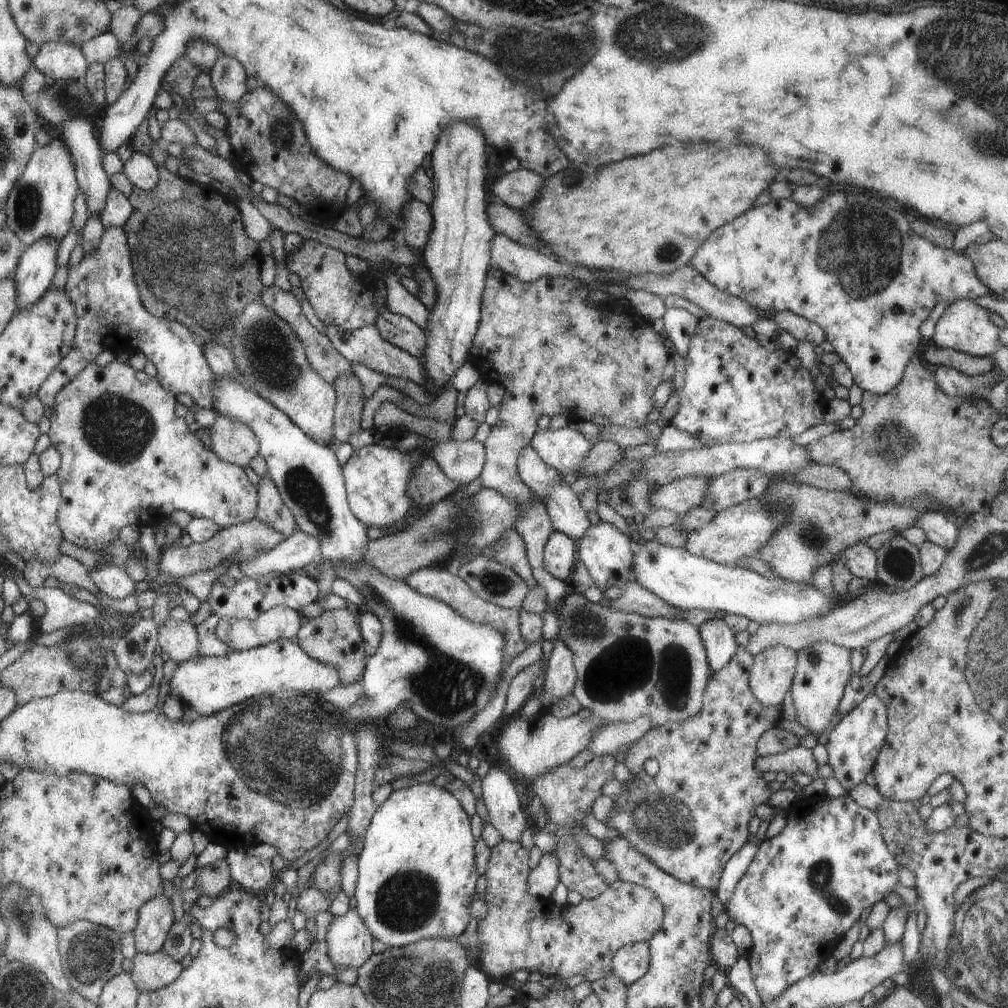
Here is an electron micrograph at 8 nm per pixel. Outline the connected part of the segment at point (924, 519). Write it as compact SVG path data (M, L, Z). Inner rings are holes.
M924 511L915 522L917 527L925 530L928 541L949 550L955 547L958 540L958 524L942 511Z

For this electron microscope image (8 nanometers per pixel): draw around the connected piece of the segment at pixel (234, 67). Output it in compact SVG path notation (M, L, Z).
M220 54L208 73L218 101L238 102L247 93L249 76L237 58Z

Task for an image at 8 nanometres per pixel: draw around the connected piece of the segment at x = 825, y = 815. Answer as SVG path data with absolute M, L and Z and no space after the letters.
M825 795L801 797L786 808L786 812L788 817L786 827L778 835L763 840L748 870L738 881L733 897L724 905L730 920L736 925L745 925L751 933L753 946L749 950L749 963L758 994L764 1005L778 998L794 983L806 978L822 962L824 948L820 948L820 946L834 944L854 924L854 920L860 918L864 908L871 904L875 906L883 904L882 898L898 884L898 864L896 864L894 856L890 854L890 850L886 848L886 841L882 840L877 814L869 808L858 806L850 795L840 798L830 798Z

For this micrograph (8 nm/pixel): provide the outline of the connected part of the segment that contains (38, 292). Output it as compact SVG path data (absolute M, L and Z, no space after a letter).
M40 239L26 249L16 278L19 284L19 308L35 305L52 288L58 274L61 240Z

